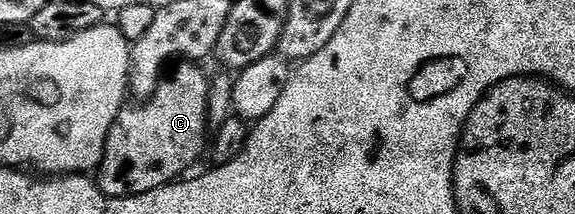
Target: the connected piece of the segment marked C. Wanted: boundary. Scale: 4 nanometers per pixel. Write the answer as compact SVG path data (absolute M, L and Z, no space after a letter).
M183 61L176 67L179 68L171 76L168 74L160 78L157 89L148 99L136 102L136 107L124 106L123 112L109 129L103 159L97 168L97 182L103 194L109 197L133 197L149 193L153 189L161 189L165 185L182 180L190 172L187 170L198 161L199 154L202 151L204 154L209 143L209 79L208 76L203 76L203 71L199 68L202 66L194 62Z

